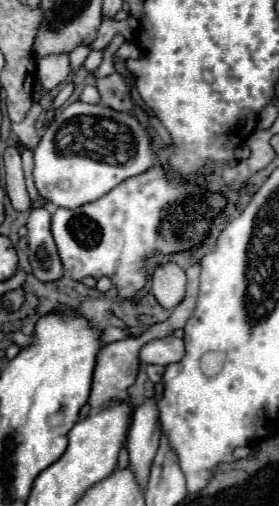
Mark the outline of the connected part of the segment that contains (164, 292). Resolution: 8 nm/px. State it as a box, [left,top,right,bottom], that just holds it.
[151,263,185,309]

